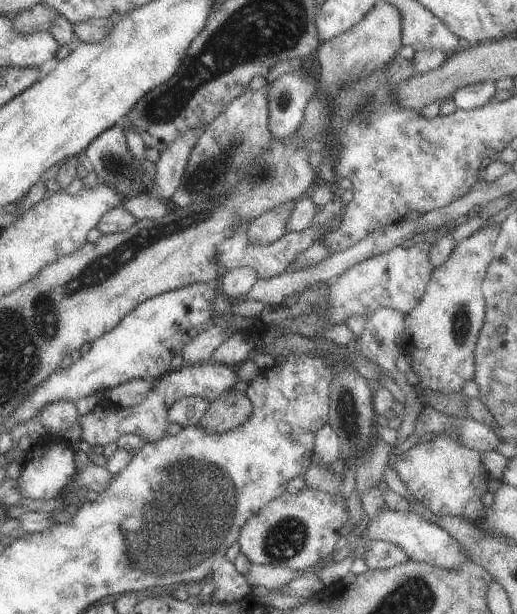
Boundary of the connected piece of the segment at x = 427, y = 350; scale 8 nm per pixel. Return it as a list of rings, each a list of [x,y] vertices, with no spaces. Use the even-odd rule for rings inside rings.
[[[490,225],[490,227],[484,227],[482,231],[476,231],[468,239],[460,241],[452,249],[448,259],[442,265],[434,267],[418,305],[404,315],[404,327],[406,327],[406,331],[410,331],[408,341],[412,345],[412,351],[408,351],[410,353],[408,377],[410,377],[412,389],[416,391],[416,395],[420,399],[426,399],[426,395],[442,397],[442,395],[458,393],[458,391],[462,391],[466,381],[474,379],[474,371],[476,371],[474,369],[476,367],[474,365],[474,347],[476,347],[476,341],[478,341],[478,335],[480,335],[480,329],[484,323],[484,313],[486,313],[486,299],[482,295],[482,279],[492,261],[494,241],[498,239],[498,233],[500,233],[500,225]]]

